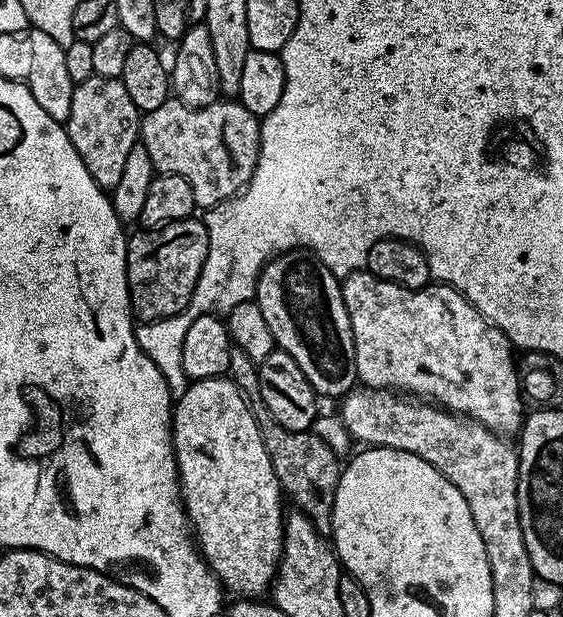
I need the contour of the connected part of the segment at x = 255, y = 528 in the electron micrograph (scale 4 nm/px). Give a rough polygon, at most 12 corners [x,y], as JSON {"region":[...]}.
{"region":[[228,375],[192,381],[171,431],[199,551],[268,593],[287,512]]}

